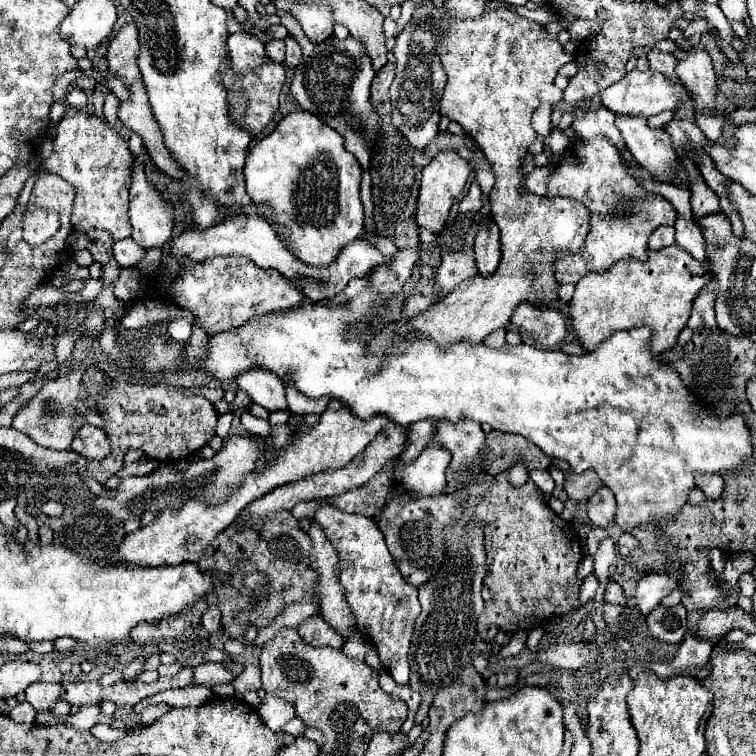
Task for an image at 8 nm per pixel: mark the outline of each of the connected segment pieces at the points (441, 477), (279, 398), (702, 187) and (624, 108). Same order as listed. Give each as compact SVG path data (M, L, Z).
M433 444L413 462L401 464L395 470L395 478L407 490L417 490L425 496L439 496L445 486L445 470L449 464L451 454L447 454L447 448Z
M251 370L245 374L243 380L239 380L237 386L245 390L255 404L269 412L285 412L289 408L283 382L269 374L269 370Z
M681 158L681 160L685 164L685 170L691 180L691 206L693 206L695 222L699 222L701 218L705 218L709 214L719 214L721 208L719 208L717 194L705 184L703 176L697 172L695 162L691 162L689 158Z
M633 70L629 74L625 74L619 82L615 82L603 92L599 92L593 100L587 100L583 104L579 104L581 108L587 108L587 106L597 106L597 104L603 104L607 106L609 110L613 110L615 114L635 114L635 116L653 116L653 114L659 114L663 110L671 110L671 112L677 112L683 102L687 100L693 100L691 92L681 84L681 82L675 82L667 76L663 76L661 72L653 72L653 70L647 70L639 72L639 70Z

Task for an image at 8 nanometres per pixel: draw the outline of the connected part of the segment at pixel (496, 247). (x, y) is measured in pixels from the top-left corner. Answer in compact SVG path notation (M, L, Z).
M495 222L481 224L479 234L475 238L475 260L477 260L477 270L479 276L487 278L495 274L499 260L501 260L501 242L499 242L499 228Z

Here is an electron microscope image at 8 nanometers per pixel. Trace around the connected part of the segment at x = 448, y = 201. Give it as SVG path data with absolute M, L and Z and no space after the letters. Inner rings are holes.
M447 150L447 152L439 152L425 168L423 168L423 180L421 180L421 192L419 192L419 200L417 200L417 214L415 220L421 228L431 230L433 234L439 234L449 218L451 206L453 202L463 194L465 184L469 178L469 166L467 160L463 160L457 152Z

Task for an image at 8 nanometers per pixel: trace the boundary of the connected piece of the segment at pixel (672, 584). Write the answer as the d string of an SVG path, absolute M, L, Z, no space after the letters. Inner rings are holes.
M647 574L637 582L635 588L635 612L647 616L673 588L677 588L679 578L667 574Z

